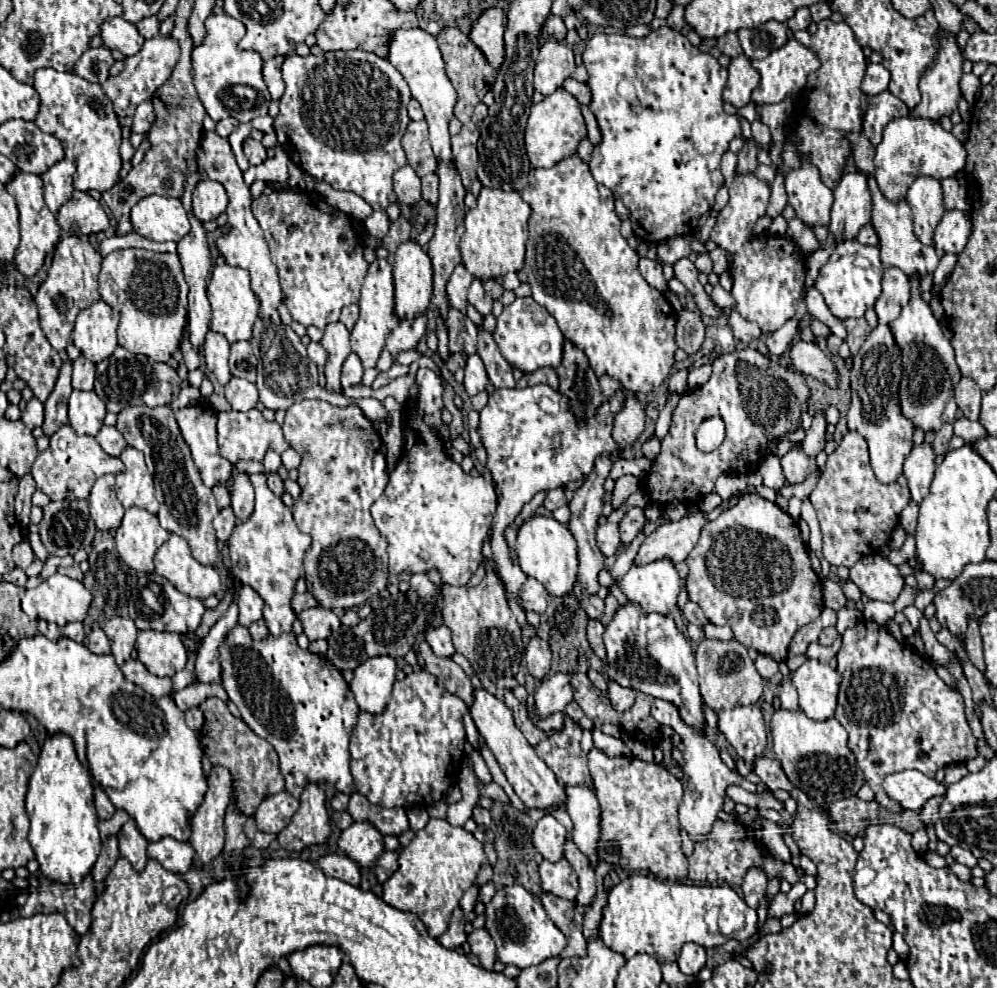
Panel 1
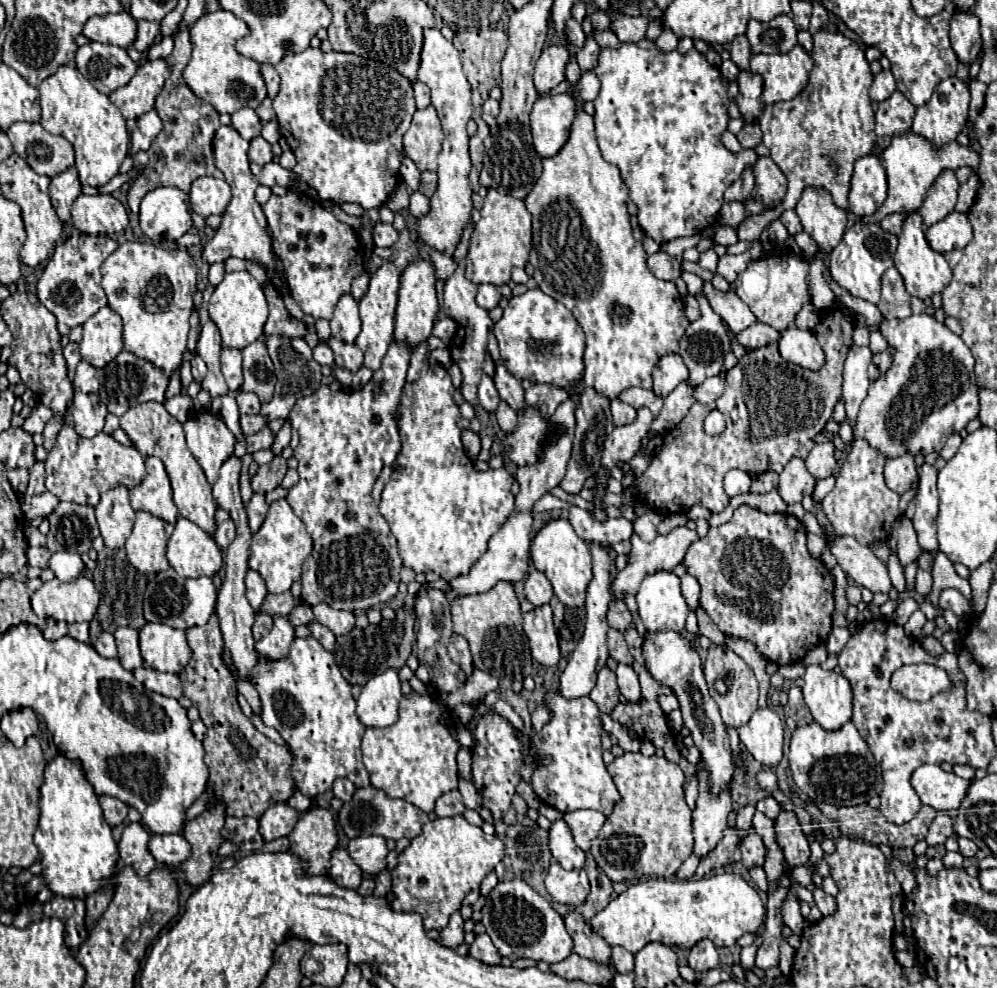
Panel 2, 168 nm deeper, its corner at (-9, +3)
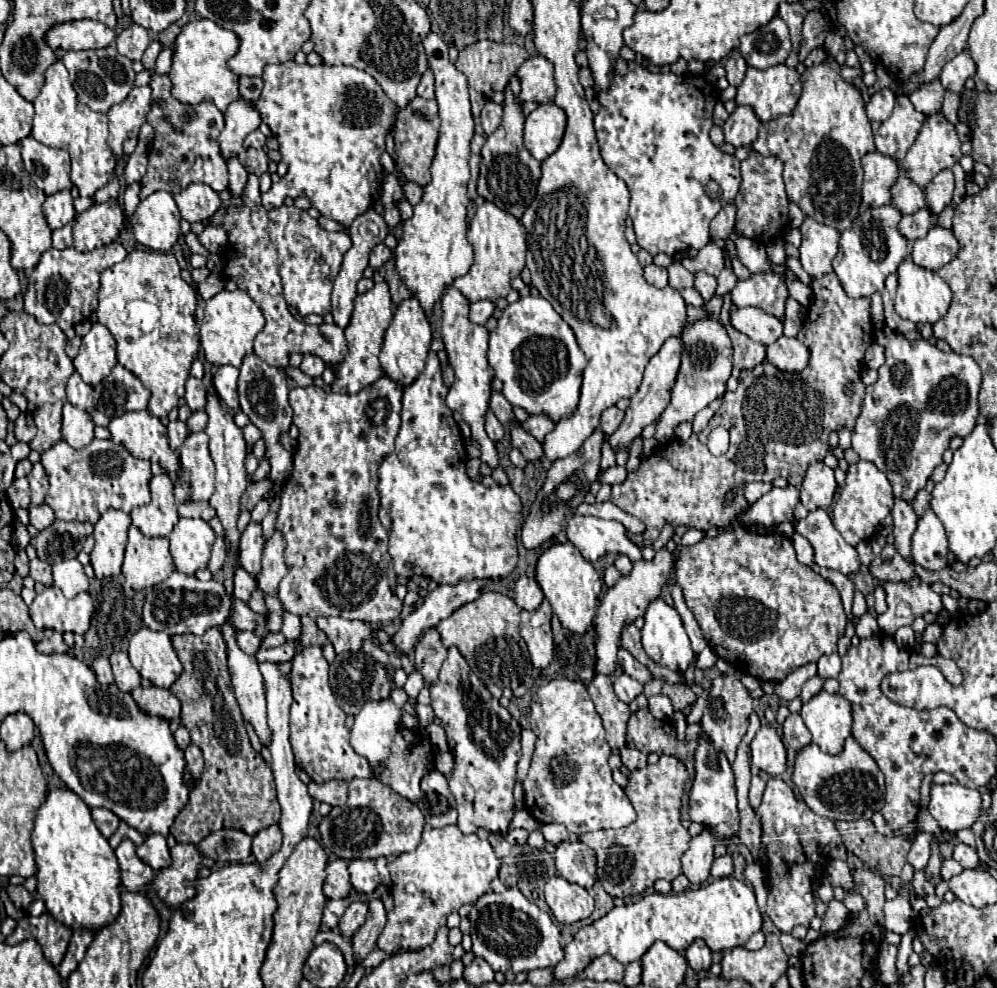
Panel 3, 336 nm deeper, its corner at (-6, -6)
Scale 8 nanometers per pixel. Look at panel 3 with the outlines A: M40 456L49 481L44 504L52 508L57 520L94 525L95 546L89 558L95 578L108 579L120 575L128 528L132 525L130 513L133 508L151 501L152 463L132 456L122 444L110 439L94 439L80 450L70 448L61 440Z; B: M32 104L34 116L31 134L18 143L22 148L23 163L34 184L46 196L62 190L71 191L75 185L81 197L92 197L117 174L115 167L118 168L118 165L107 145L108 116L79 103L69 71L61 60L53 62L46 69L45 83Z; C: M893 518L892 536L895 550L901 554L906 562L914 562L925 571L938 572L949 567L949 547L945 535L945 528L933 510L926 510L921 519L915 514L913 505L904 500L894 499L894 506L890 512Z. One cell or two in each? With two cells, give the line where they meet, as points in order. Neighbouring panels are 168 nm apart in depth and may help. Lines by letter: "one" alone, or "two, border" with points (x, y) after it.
A: two, border (129, 514), (120, 509), (109, 508), (94, 525)
B: two, border (30, 136), (46, 145), (62, 148), (69, 154), (69, 178), (74, 184)
C: two, border (918, 519), (911, 537), (912, 560)

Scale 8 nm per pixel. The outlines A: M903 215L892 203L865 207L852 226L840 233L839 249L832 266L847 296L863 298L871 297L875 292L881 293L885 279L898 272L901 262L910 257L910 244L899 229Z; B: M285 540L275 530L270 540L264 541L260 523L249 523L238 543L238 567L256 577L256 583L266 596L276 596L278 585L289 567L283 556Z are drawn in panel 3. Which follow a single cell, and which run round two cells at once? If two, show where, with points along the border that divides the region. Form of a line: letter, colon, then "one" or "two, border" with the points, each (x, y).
A: one
B: two, border (266, 541), (262, 549), (261, 569), (255, 576)

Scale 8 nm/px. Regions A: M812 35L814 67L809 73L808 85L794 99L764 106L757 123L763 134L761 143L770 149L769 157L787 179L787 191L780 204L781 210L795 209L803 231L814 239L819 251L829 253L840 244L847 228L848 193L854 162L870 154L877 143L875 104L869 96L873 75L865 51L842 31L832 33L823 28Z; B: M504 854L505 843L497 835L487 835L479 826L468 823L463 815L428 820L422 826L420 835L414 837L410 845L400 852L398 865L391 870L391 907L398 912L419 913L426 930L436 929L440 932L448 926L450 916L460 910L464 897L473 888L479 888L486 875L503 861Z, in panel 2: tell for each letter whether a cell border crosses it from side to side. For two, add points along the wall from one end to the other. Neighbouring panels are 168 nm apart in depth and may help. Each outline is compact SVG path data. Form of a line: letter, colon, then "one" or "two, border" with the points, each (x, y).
A: two, border (795, 208), (801, 192), (812, 184), (823, 186), (830, 193), (833, 202), (846, 210)
B: one

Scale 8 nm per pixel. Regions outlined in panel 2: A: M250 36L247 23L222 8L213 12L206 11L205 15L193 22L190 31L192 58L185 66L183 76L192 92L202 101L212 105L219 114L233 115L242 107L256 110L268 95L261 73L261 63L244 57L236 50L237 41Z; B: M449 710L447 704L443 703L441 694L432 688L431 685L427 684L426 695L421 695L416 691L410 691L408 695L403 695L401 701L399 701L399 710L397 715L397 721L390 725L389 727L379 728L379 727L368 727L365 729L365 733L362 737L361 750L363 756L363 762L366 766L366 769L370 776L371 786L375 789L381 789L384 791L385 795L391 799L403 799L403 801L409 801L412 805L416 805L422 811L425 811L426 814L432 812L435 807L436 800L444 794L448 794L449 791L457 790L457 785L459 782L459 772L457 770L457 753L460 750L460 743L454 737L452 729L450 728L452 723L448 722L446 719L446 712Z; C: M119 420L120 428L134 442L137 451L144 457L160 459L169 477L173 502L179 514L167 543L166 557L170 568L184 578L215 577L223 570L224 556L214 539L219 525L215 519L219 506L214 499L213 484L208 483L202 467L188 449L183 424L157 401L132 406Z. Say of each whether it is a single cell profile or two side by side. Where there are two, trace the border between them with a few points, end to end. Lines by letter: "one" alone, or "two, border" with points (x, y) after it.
A: one
B: one
C: two, border (179, 518), (191, 520), (213, 538)

